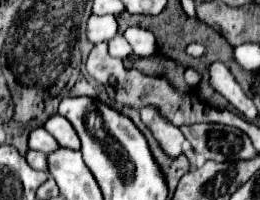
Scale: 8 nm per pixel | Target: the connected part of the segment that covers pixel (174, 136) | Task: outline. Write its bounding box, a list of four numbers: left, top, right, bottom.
[141,106,185,156]

